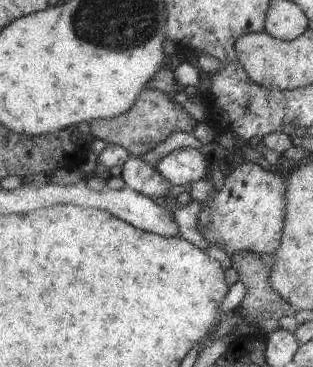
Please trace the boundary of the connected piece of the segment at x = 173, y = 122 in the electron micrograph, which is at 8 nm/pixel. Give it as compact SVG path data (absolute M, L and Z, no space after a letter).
M144 88L134 105L126 113L113 118L93 119L90 122L91 135L106 141L107 144L118 144L127 148L132 156L144 156L154 150L162 142L171 137L172 133L194 133L195 119L176 101L168 99L160 90Z

